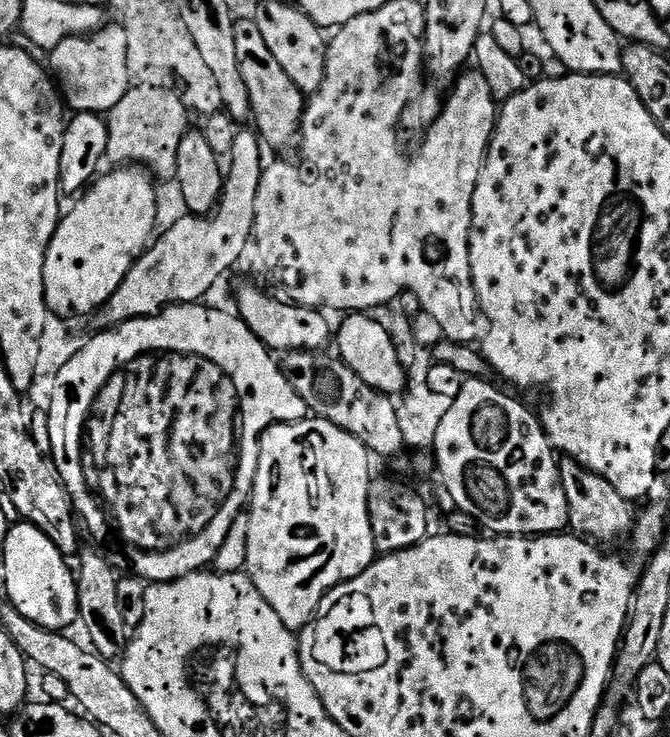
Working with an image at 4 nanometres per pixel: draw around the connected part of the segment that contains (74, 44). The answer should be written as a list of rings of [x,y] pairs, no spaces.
[[[107,23],[91,36],[71,36],[49,53],[51,71],[60,81],[67,107],[77,112],[107,114],[132,87],[128,72],[128,37],[121,23]]]

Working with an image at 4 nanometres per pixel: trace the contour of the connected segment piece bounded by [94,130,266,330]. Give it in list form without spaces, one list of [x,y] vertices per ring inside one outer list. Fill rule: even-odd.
[[[237,131],[234,150],[230,157],[232,165],[227,165],[224,194],[220,198],[216,211],[207,216],[189,214],[180,222],[175,222],[169,228],[163,229],[155,243],[126,274],[122,286],[118,286],[118,290],[114,290],[114,294],[103,308],[95,313],[94,321],[96,320],[97,329],[107,330],[116,327],[117,324],[125,324],[143,316],[155,316],[157,312],[171,308],[173,304],[194,304],[203,301],[204,295],[243,258],[244,251],[250,248],[250,241],[254,236],[258,186],[266,167],[266,159],[264,160],[263,154],[260,153],[260,148],[262,149],[262,141],[255,131]]]

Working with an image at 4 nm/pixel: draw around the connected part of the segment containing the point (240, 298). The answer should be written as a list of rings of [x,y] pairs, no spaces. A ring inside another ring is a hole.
[[[244,284],[236,292],[235,311],[266,347],[280,354],[324,350],[333,343],[334,328],[333,325],[328,325],[328,320],[324,317],[327,315],[323,311],[303,308],[300,304],[281,300],[275,300],[270,293],[263,292],[256,284]]]

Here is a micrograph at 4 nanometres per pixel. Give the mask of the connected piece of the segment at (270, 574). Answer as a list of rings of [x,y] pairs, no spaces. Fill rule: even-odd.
[[[305,418],[297,420],[295,424],[273,424],[264,431],[264,436],[260,440],[258,470],[250,497],[250,511],[247,513],[250,522],[250,538],[246,538],[246,571],[254,582],[254,586],[258,586],[258,594],[262,594],[262,598],[266,598],[270,606],[274,606],[274,614],[282,618],[282,622],[293,634],[303,632],[304,627],[316,619],[324,603],[324,597],[332,589],[337,588],[339,584],[346,583],[347,580],[358,578],[377,559],[374,530],[370,526],[370,514],[368,513],[368,488],[374,479],[371,462],[373,463],[365,444],[358,442],[358,438],[354,438],[346,430],[334,426],[328,420]]]

